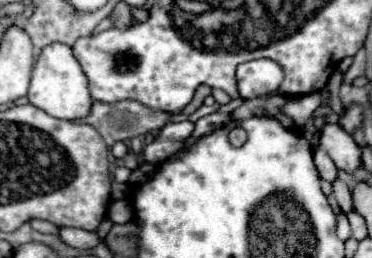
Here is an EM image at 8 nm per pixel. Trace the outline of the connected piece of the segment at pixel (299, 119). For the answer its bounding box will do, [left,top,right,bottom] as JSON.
[284,93,320,127]

